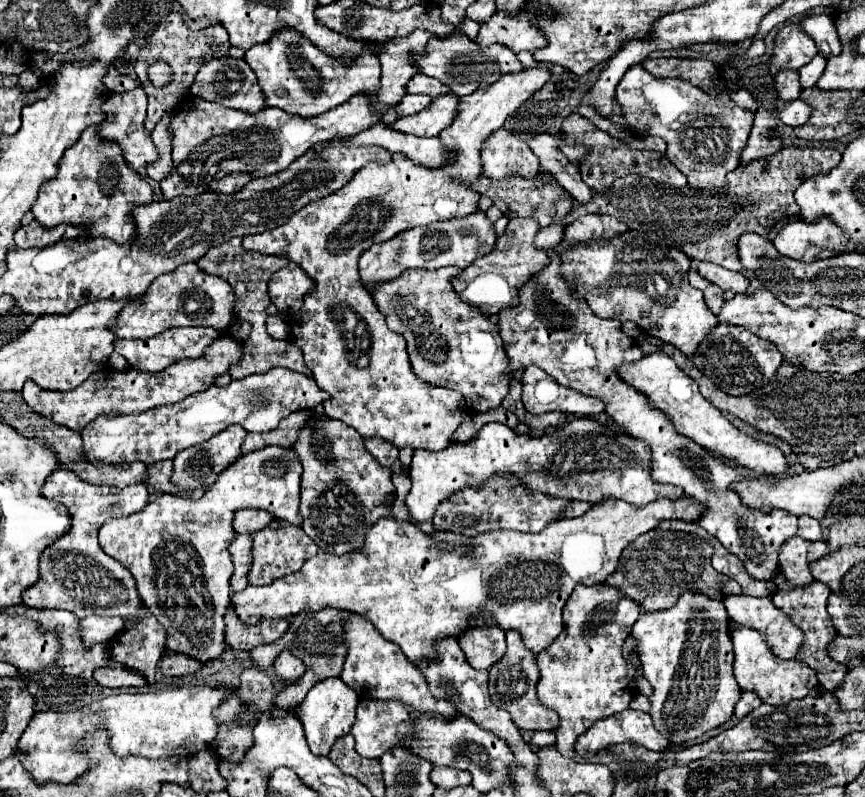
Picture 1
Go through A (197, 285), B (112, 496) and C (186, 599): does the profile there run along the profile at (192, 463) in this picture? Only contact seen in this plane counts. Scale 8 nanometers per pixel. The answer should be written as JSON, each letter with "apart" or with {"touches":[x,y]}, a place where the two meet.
{"A":"apart","B":"apart","C":{"touches":[220,473]}}

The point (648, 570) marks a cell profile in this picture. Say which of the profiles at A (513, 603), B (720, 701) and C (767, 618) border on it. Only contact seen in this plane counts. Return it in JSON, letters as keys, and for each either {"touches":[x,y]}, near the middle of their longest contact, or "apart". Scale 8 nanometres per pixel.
{"A":{"touches":[625,547]},"B":{"touches":[680,596]},"C":{"touches":[732,595]}}

